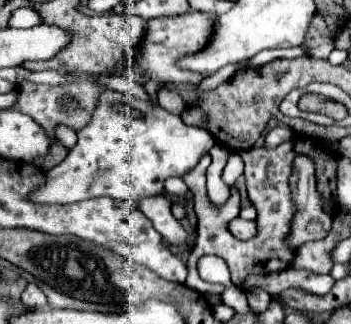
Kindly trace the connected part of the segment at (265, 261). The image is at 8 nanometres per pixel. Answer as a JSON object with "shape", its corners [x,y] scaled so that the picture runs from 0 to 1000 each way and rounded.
{"shape":[[[815,435],[803,448],[792,448],[786,460],[735,460],[718,454],[707,466],[695,466],[695,540],[701,540],[701,577],[707,577],[707,608],[718,620],[718,633],[735,651],[735,725],[729,738],[707,738],[707,744],[684,744],[667,725],[650,725],[650,682],[678,670],[684,651],[684,602],[672,583],[661,583],[661,602],[650,614],[650,627],[638,627],[632,639],[604,639],[604,627],[593,620],[587,602],[587,522],[598,509],[598,478],[587,472],[570,503],[536,528],[519,552],[530,559],[536,583],[553,596],[553,651],[564,664],[564,738],[558,756],[536,793],[536,855],[530,855],[530,886],[547,886],[553,898],[570,904],[615,904],[627,910],[638,898],[632,880],[615,873],[593,873],[581,861],[570,861],[564,836],[558,836],[558,806],[581,787],[581,781],[604,781],[604,787],[627,787],[661,843],[661,873],[678,880],[707,843],[718,843],[718,830],[729,843],[769,843],[769,836],[798,836],[815,830],[832,799],[838,781],[809,756],[809,731],[826,713],[826,676],[838,664],[838,633],[826,614],[826,583],[821,583],[821,540],[832,522],[832,491],[849,472],[866,472],[872,460],[849,460],[843,435]]]}

